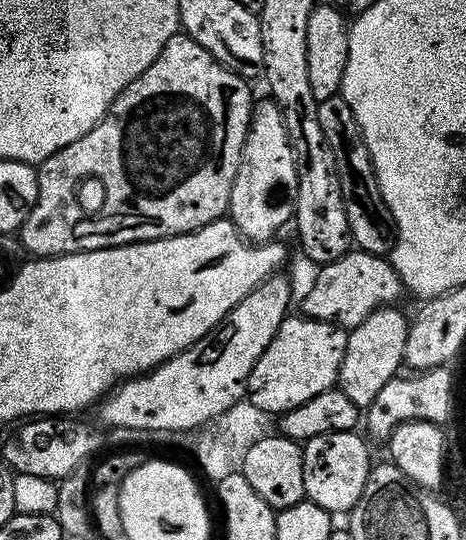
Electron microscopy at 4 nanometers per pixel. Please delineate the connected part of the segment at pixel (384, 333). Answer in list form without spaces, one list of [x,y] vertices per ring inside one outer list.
[[[396,306],[381,307],[348,332],[347,349],[340,365],[337,385],[359,409],[366,409],[383,385],[396,376],[404,364],[409,319],[399,310]]]

